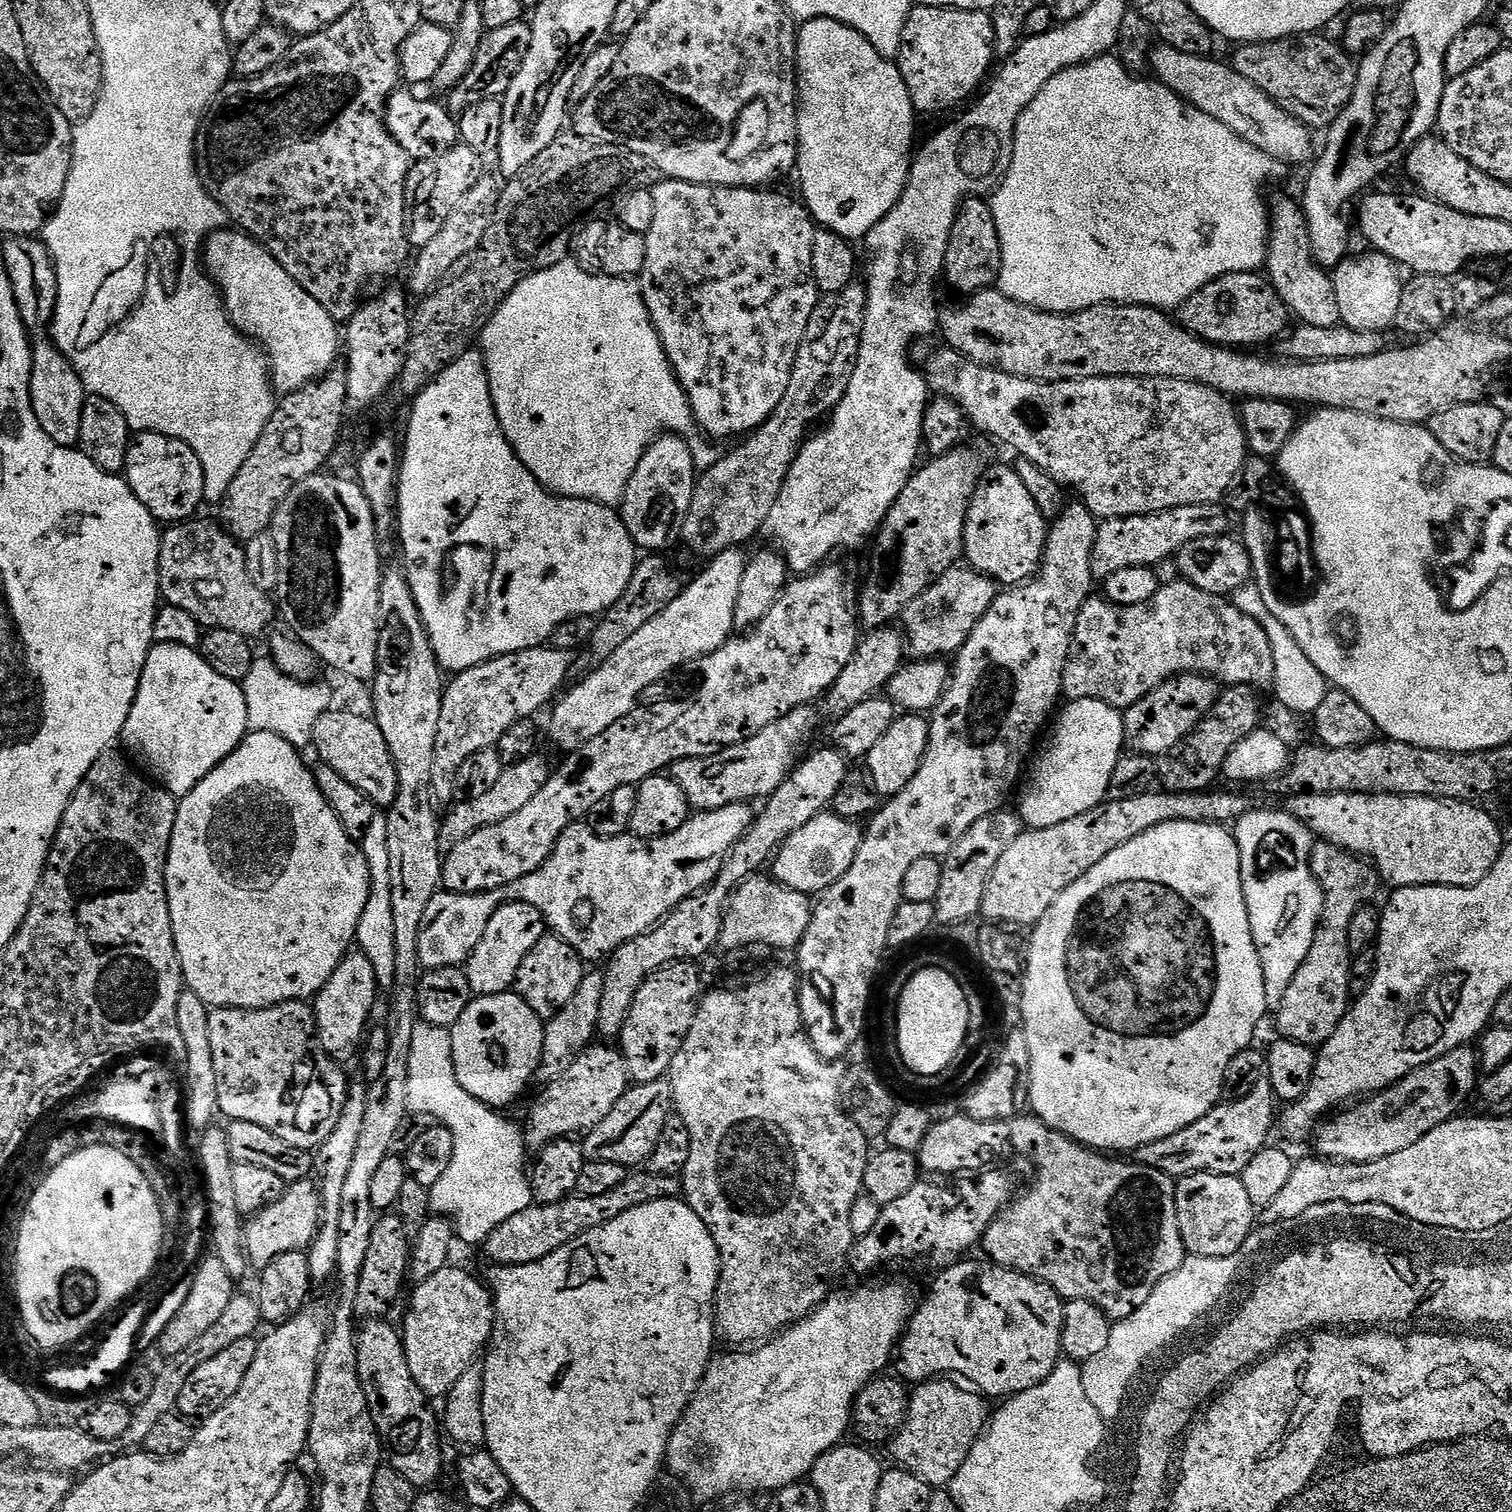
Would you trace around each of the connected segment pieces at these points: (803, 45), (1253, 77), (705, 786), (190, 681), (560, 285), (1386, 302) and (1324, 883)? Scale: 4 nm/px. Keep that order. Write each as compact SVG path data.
M814 18L805 20L799 25L796 33L796 167L794 176L800 179L800 196L809 217L819 227L832 231L842 240L849 242L859 241L867 236L868 231L881 218L883 218L897 201L900 195L904 193L905 182L908 181L908 170L910 161L914 156L914 147L912 148L912 135L916 132L916 119L918 113L908 91L906 90L904 79L897 70L895 63L889 57L882 56L850 26L846 26L837 20L830 18Z
M1305 33L1303 36L1286 36L1278 40L1244 44L1230 62L1233 71L1256 85L1277 107L1309 128L1320 130L1328 127L1347 104L1352 78L1352 62L1348 54L1333 39L1330 41L1322 37L1320 34Z
M801 706L793 708L780 720L775 720L773 724L768 724L765 728L760 728L757 732L731 744L728 748L722 748L712 756L699 756L689 760L680 760L671 765L670 776L675 780L682 791L689 805L696 810L707 810L710 808L721 808L726 804L737 804L739 802L752 802L755 796L767 798L778 788L788 773L796 767L798 755L796 751L804 744L804 739L812 732L812 712L811 707Z
M153 643L138 668L138 679L130 696L130 703L118 728L120 740L128 747L127 755L133 761L144 764L153 781L168 784L172 792L187 790L196 783L200 767L216 748L228 719L232 716L232 703L238 700L238 684L235 679L218 674L200 657L195 647L187 644Z
M579 263L573 264L552 264L549 268L541 267L539 270L527 275L499 304L496 305L494 311L487 317L486 323L483 325L484 333L480 336L480 348L484 351L482 355L482 367L486 373L488 382L488 398L492 402L492 411L496 415L496 422L500 429L500 435L508 443L513 455L520 460L521 466L531 474L535 480L540 483L541 487L548 489L554 496L569 496L570 498L578 498L579 500L594 500L598 504L605 506L612 506L617 503L618 497L623 493L624 482L628 475L632 473L633 468L636 467L637 461L640 460L641 453L652 442L653 438L661 434L684 434L687 430L688 424L690 428L690 413L688 411L688 403L684 397L684 392L680 389L680 384L676 381L676 375L672 368L668 365L668 356L664 353L664 348L660 345L660 338L656 334L656 328L652 325L652 320L648 317L648 312L645 310L644 299L640 295L637 285L631 279L623 276L606 276L597 274L591 270L585 270Z
M1371 255L1364 256L1357 262L1357 272L1348 265L1348 262L1344 262L1331 273L1343 327L1363 330L1363 332L1378 332L1387 329L1387 324L1389 327L1395 321L1402 287L1402 279L1400 280L1399 276L1401 273L1397 265L1386 256Z
M1316 842L1308 858L1312 876L1320 883L1323 902L1320 919L1306 952L1292 981L1280 997L1276 1008L1276 1028L1285 1040L1309 1046L1323 1045L1340 1024L1348 1009L1348 949L1345 927L1350 917L1358 912L1364 894L1363 863L1350 852L1332 845Z

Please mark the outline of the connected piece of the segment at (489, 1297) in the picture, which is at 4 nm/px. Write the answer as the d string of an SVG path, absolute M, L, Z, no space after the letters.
M447 1266L429 1277L419 1281L420 1285L412 1292L412 1301L408 1304L408 1313L402 1324L402 1339L404 1342L404 1357L406 1366L412 1375L412 1381L423 1390L429 1398L447 1397L450 1389L455 1386L458 1378L473 1367L476 1355L481 1355L482 1349L491 1341L492 1325L496 1322L494 1296L491 1291L476 1276L463 1272L460 1268Z

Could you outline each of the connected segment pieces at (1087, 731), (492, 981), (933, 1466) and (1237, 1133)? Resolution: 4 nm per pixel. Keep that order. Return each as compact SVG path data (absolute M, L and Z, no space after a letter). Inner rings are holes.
M1076 699L1065 705L1055 715L1052 734L1016 792L1016 808L1027 829L1057 825L1100 804L1104 791L1111 789L1114 766L1124 750L1124 721L1119 709L1098 699Z
M515 898L510 902L501 902L492 910L492 915L484 921L478 932L476 945L472 948L472 953L468 956L468 961L464 964L464 976L468 979L468 988L476 996L493 996L499 992L509 991L510 977L515 973L517 965L520 964L524 955L540 940L542 935L542 917L535 908L525 904L523 900Z
M948 1378L917 1383L908 1397L904 1423L890 1440L895 1463L936 1490L952 1481L990 1419L989 1401L981 1393L951 1382L956 1383Z
M1236 1100L1233 1104L1217 1102L1205 1116L1178 1130L1178 1134L1138 1148L1134 1156L1139 1163L1168 1178L1179 1178L1192 1172L1239 1177L1246 1162L1266 1144L1259 1116L1259 1110L1248 1100Z

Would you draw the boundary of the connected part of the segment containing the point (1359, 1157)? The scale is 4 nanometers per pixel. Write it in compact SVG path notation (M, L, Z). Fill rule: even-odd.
M1468 1046L1455 1048L1452 1052L1418 1066L1401 1077L1391 1088L1373 1092L1367 1098L1325 1119L1314 1132L1315 1155L1345 1164L1365 1164L1384 1158L1386 1154L1404 1150L1406 1146L1434 1130L1434 1126L1457 1115L1456 1103L1471 1088L1473 1091L1477 1087L1476 1068L1478 1069L1477 1053Z

